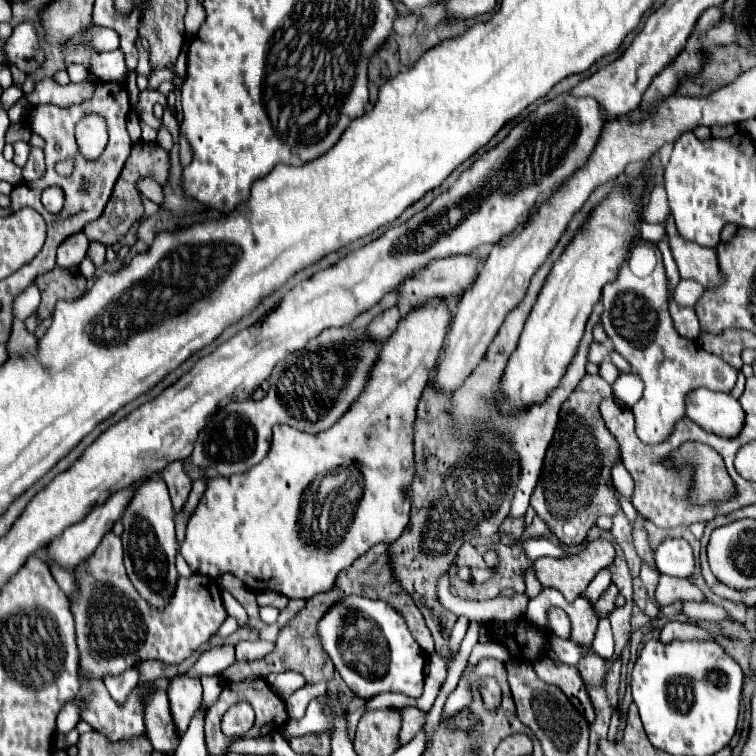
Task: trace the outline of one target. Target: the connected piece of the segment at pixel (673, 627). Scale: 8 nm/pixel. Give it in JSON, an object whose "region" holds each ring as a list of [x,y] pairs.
{"region":[[[667,622],[661,630],[659,640],[663,644],[669,644],[673,640],[713,640],[713,636],[703,630],[699,624],[681,624],[681,622]]]}

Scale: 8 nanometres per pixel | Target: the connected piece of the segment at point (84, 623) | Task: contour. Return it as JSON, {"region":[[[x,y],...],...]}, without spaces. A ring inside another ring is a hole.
{"region":[[[107,532],[103,536],[103,542],[99,544],[99,548],[83,564],[79,564],[79,568],[73,570],[73,574],[77,578],[77,592],[73,592],[69,596],[69,604],[71,604],[71,612],[73,612],[75,628],[77,628],[77,648],[79,648],[79,660],[81,660],[81,690],[79,690],[79,696],[75,696],[75,700],[67,702],[57,716],[57,730],[63,734],[73,730],[75,724],[81,720],[81,708],[87,702],[87,698],[91,696],[89,680],[103,680],[103,676],[107,672],[111,672],[111,676],[115,676],[143,660],[161,660],[165,664],[181,664],[201,644],[205,644],[227,618],[217,582],[203,574],[193,574],[191,578],[179,578],[175,596],[171,598],[169,606],[165,610],[153,610],[139,596],[139,592],[133,588],[131,580],[127,578],[127,572],[123,566],[121,538],[115,536],[113,532]]]}

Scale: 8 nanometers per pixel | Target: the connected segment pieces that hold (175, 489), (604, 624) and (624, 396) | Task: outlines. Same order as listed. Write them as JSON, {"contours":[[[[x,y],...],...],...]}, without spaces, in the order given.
{"contours":[[[[171,462],[163,472],[161,472],[161,478],[165,480],[167,488],[169,488],[169,496],[173,500],[173,508],[175,512],[179,512],[191,492],[191,478],[187,476],[185,468],[183,468],[183,462]]],[[[605,616],[599,620],[597,634],[593,640],[593,652],[597,652],[605,660],[611,660],[613,650],[615,650],[615,642],[613,642],[613,634],[611,634],[611,624],[609,624],[609,618]]],[[[621,372],[619,378],[613,382],[613,398],[617,398],[625,408],[633,408],[635,402],[641,398],[643,382],[635,372]]]]}

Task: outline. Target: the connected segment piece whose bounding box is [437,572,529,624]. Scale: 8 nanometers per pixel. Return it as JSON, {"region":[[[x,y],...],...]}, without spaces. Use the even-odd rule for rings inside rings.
{"region":[[[445,572],[439,580],[437,580],[437,592],[439,592],[439,600],[441,604],[455,612],[457,616],[465,616],[471,622],[503,622],[503,624],[511,624],[517,620],[525,618],[525,610],[527,610],[527,602],[529,598],[525,594],[513,594],[513,596],[499,596],[493,600],[479,600],[479,602],[469,602],[463,600],[459,596],[453,596],[449,592],[451,588],[451,578],[449,572]]]}

